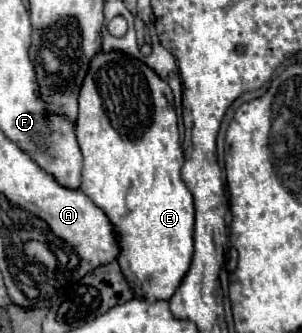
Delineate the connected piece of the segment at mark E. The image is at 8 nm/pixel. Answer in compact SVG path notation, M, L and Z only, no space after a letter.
M118 50L98 52L82 82L78 106L76 136L84 154L82 192L106 212L116 228L118 242L122 244L122 256L118 256L118 262L122 272L126 272L126 280L130 280L130 286L134 288L134 296L150 302L170 300L182 282L194 252L194 204L192 194L180 176L184 154L176 126L172 90L142 60Z

